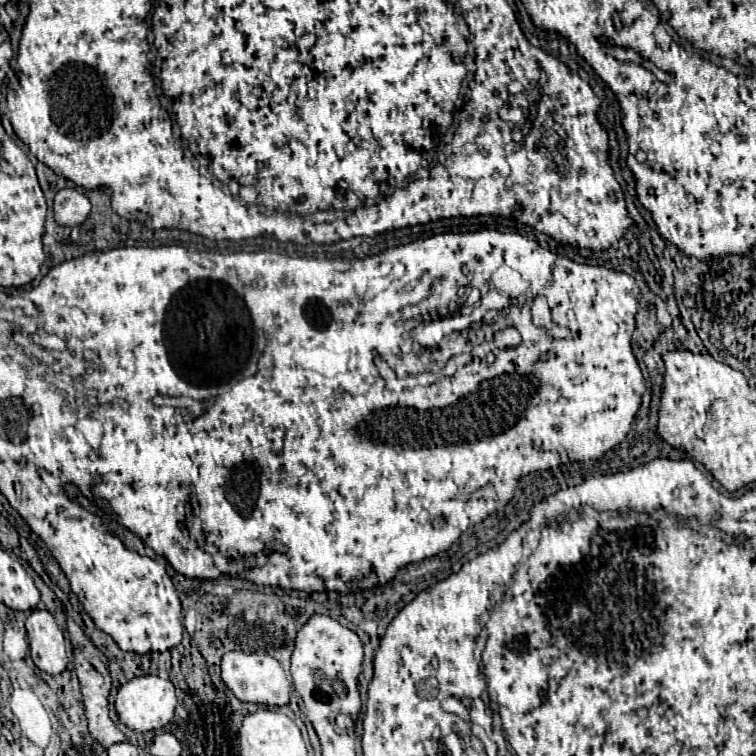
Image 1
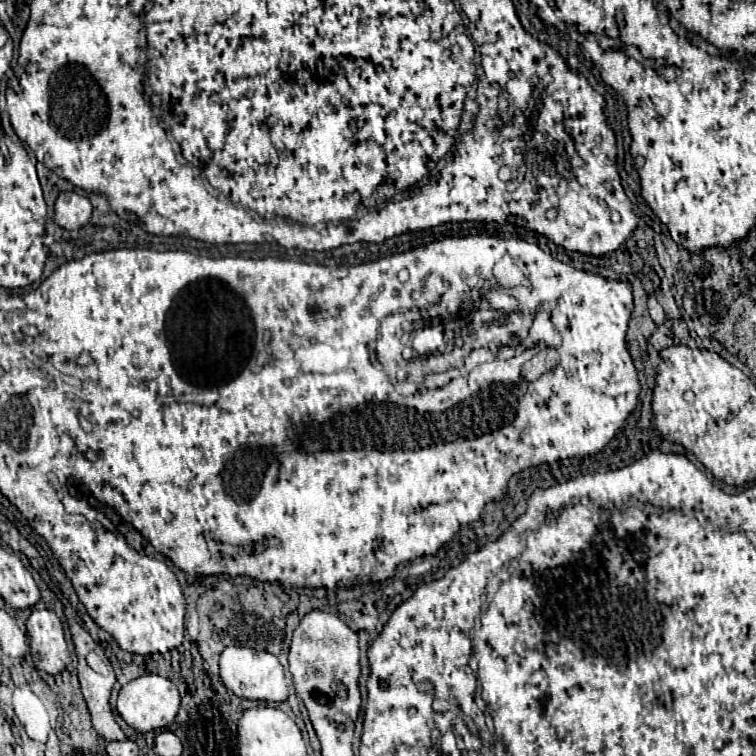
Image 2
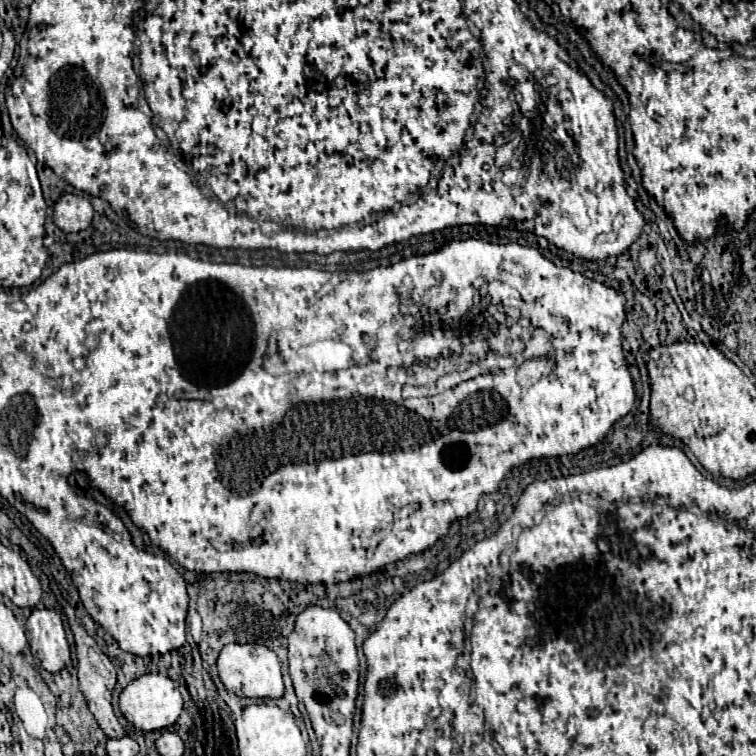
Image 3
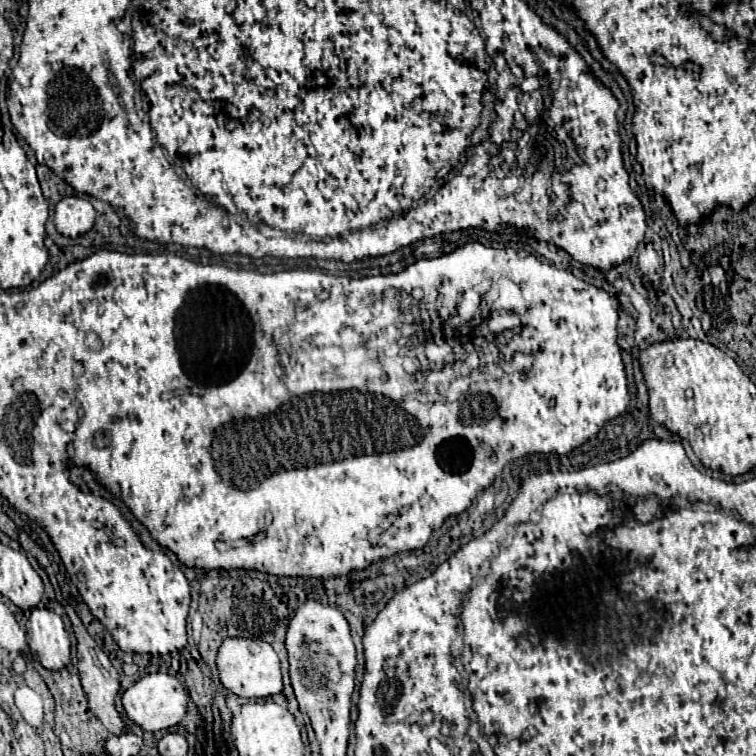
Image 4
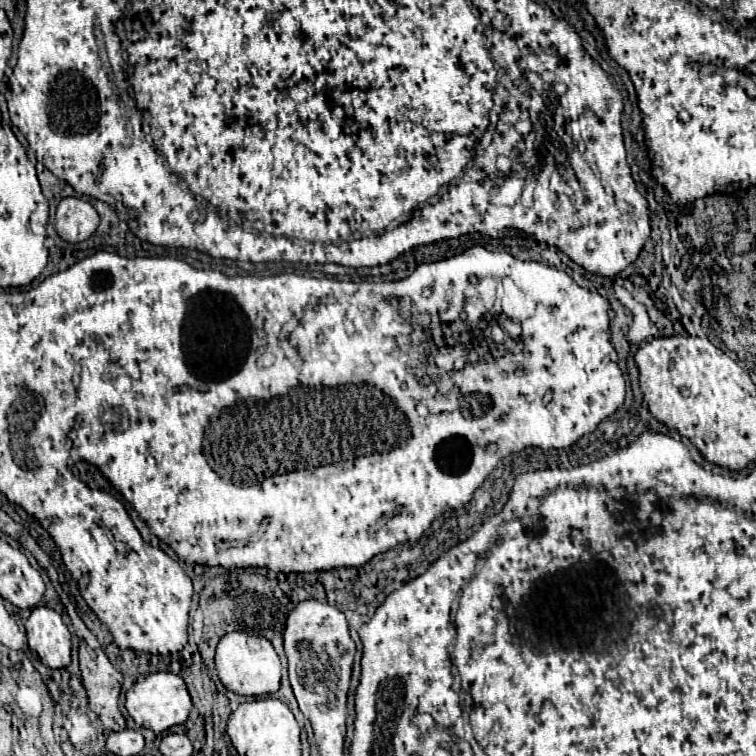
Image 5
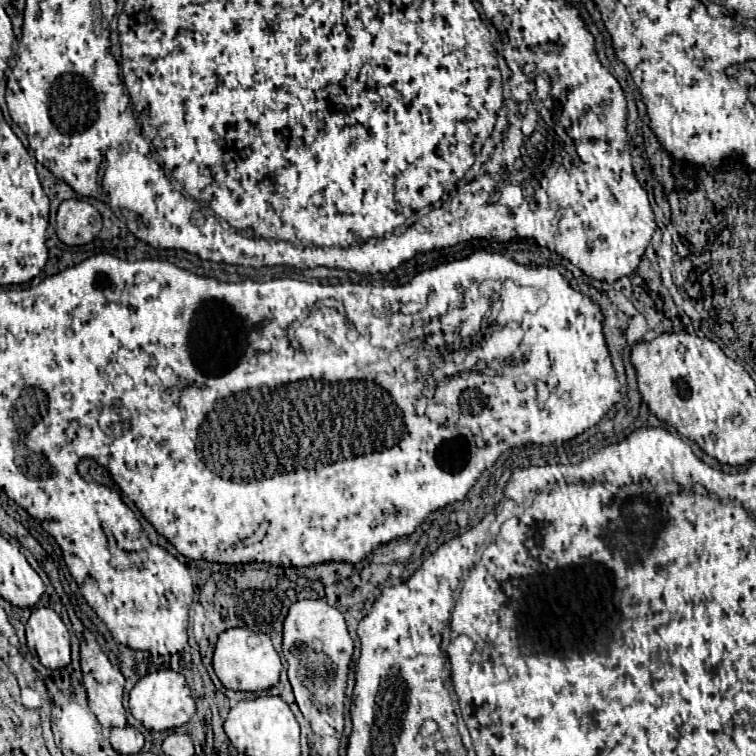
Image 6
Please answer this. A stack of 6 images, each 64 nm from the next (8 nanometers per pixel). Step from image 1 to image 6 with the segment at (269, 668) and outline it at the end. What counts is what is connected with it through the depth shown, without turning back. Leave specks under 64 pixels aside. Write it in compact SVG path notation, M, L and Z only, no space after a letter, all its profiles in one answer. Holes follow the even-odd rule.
M232 628L218 636L214 650L214 672L230 690L264 692L278 684L282 662L266 634L254 634L246 628Z

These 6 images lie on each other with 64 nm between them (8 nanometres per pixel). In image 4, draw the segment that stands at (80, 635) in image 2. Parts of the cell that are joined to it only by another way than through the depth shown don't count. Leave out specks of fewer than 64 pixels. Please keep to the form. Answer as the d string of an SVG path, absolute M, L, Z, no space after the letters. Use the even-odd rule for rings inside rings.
M72 616L72 630L76 634L76 640L78 640L78 670L80 670L80 680L82 680L82 688L88 696L88 706L90 710L96 714L96 718L104 724L104 728L110 732L110 734L122 734L124 732L124 724L122 724L122 718L120 714L116 712L114 708L114 698L118 694L118 688L120 688L120 676L116 672L116 668L110 664L108 656L102 652L102 648L92 640L92 636L86 632L84 624L80 622L78 616Z

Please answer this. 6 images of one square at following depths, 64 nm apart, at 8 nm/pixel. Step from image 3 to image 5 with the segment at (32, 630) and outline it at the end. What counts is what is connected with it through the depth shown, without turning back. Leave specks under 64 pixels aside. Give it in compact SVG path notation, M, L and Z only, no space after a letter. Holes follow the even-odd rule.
M46 606L32 610L25 623L28 646L38 652L46 668L66 668L70 664L70 632L61 614Z

